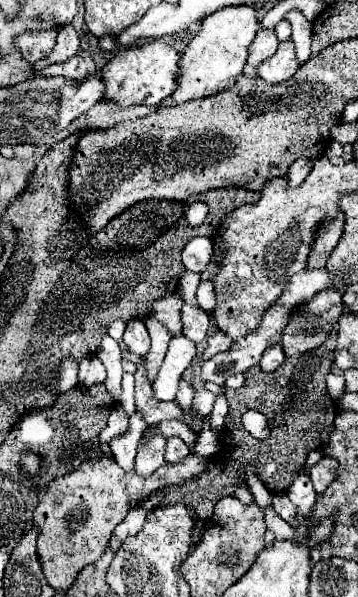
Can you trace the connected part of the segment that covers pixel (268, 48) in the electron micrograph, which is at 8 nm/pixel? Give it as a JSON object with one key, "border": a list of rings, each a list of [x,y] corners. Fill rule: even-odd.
{"border":[[[259,29],[255,41],[253,41],[251,47],[249,47],[247,71],[253,71],[253,73],[255,73],[257,67],[277,51],[277,45],[279,45],[279,41],[277,41],[273,29],[271,29],[271,31],[263,31],[263,29]]]}

